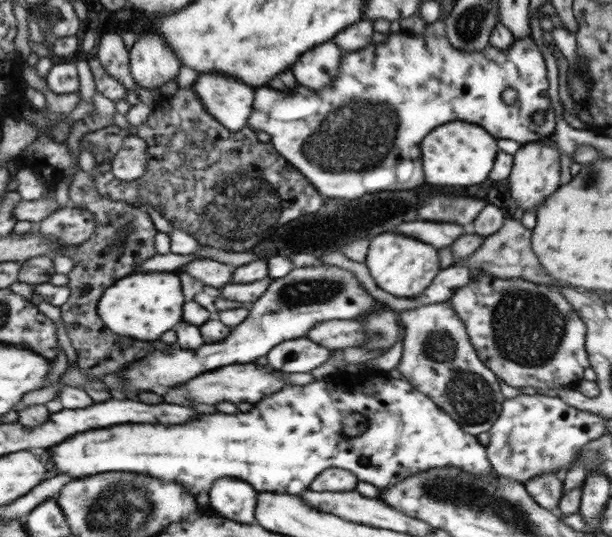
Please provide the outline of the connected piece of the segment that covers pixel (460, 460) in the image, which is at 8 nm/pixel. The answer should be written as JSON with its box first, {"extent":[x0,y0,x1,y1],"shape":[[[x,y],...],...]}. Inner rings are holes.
{"extent":[52,367,494,495],"shape":[[[340,367],[322,382],[314,381],[303,387],[293,385],[278,391],[255,404],[254,411],[250,413],[202,415],[202,419],[182,427],[126,423],[120,427],[88,431],[76,435],[76,439],[68,439],[66,443],[52,447],[52,459],[56,461],[60,473],[70,473],[72,477],[88,477],[108,471],[140,471],[164,481],[180,481],[186,487],[192,487],[194,495],[210,491],[216,479],[226,476],[247,481],[259,492],[300,495],[324,469],[334,467],[348,469],[354,475],[360,475],[360,481],[372,483],[380,489],[392,487],[404,477],[434,468],[454,467],[466,473],[491,473],[494,470],[487,449],[476,440],[476,436],[468,435],[457,420],[410,383],[387,375],[378,375],[368,381],[363,372],[349,373]],[[350,413],[366,416],[369,421],[366,433],[358,437],[343,434],[343,417]]]}

